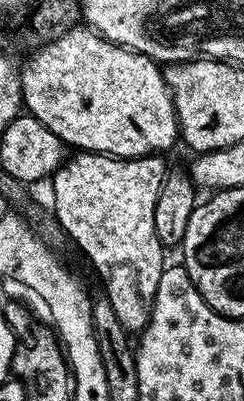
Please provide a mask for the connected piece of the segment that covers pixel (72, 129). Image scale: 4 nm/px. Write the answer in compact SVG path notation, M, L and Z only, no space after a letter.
M77 25L62 37L35 48L20 69L24 107L50 133L54 133L69 148L96 151L100 155L115 155L118 159L141 159L143 155L160 155L178 143L176 110L172 94L164 80L163 70L150 57L120 47L103 39L84 25Z

